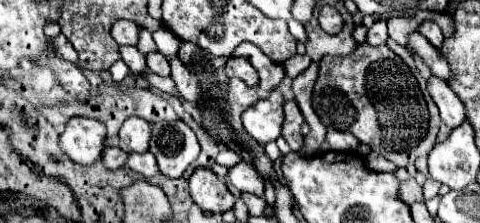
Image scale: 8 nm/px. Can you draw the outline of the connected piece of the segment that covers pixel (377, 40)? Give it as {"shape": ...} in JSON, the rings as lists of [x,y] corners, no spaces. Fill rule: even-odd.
{"shape":[[[380,20],[376,22],[370,30],[368,30],[368,36],[366,36],[366,42],[372,44],[372,46],[380,46],[388,40],[388,34],[386,34],[386,22]]]}

